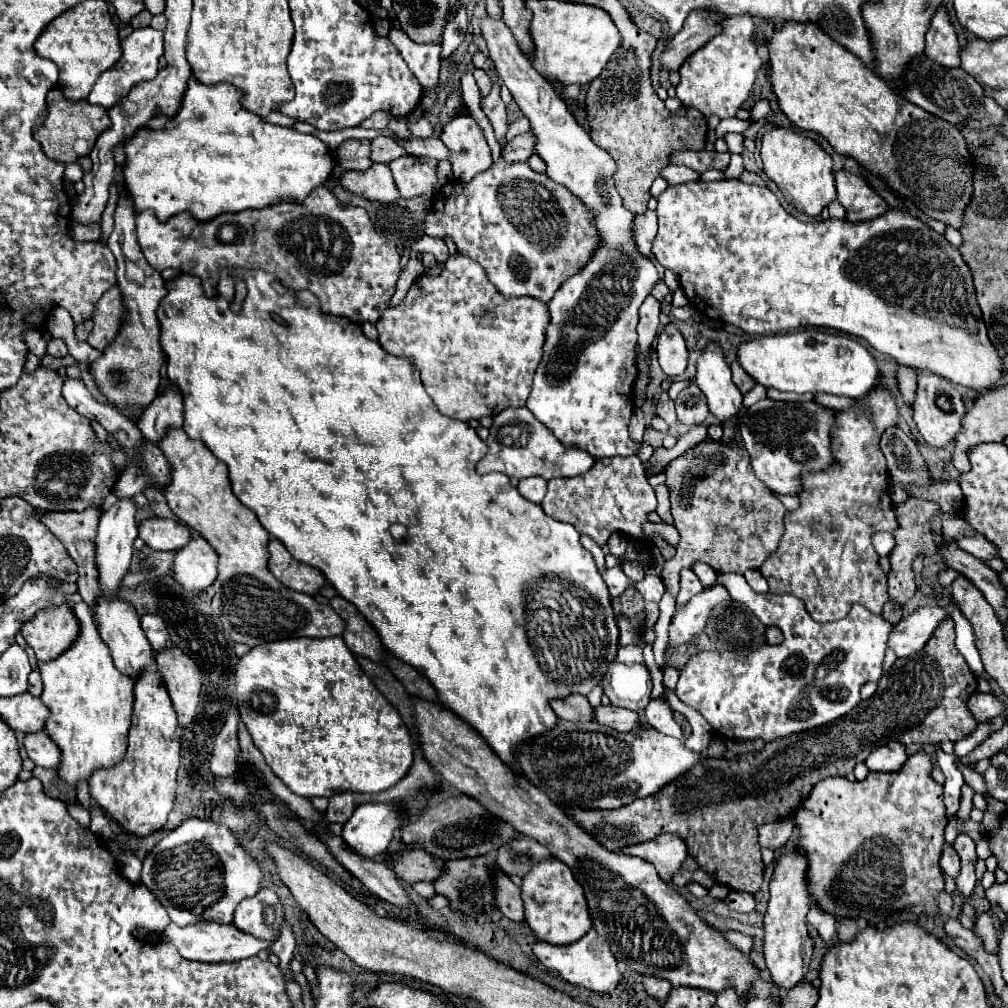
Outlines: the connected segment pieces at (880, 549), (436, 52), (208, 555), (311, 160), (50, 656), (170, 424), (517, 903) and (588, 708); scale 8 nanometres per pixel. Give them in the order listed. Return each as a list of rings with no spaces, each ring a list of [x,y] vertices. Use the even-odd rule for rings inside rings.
[[[876,532],[872,534],[873,546],[880,557],[886,557],[895,546],[895,539],[890,532]]]
[[[394,27],[391,28],[388,38],[400,50],[402,58],[406,60],[406,64],[414,72],[414,76],[418,76],[424,90],[428,90],[430,86],[436,86],[440,64],[442,64],[440,62],[440,46],[410,42],[410,38],[404,30],[396,30]]]
[[[194,534],[174,558],[174,578],[178,584],[186,586],[186,590],[202,592],[214,582],[216,564],[218,554],[210,542],[206,542],[200,534]]]
[[[190,76],[178,114],[170,118],[164,128],[140,128],[134,138],[126,140],[126,164],[122,172],[136,212],[154,210],[156,218],[166,222],[170,216],[188,210],[196,220],[204,222],[224,212],[266,208],[282,202],[304,202],[314,188],[322,186],[332,176],[338,160],[320,138],[270,124],[246,110],[242,100],[242,90],[228,82],[208,86],[196,76]]]
[[[68,604],[44,610],[22,626],[24,640],[32,646],[36,660],[54,660],[78,636],[78,620]]]
[[[166,380],[164,390],[156,394],[150,406],[146,406],[136,426],[152,444],[158,444],[158,440],[164,436],[168,428],[178,428],[182,426],[182,422],[184,422],[182,396],[178,392],[178,386],[172,386],[170,380]]]
[[[498,870],[498,910],[512,922],[524,922],[524,906],[520,898],[520,888],[510,882],[510,878]]]
[[[570,694],[570,698],[554,702],[554,712],[568,722],[594,722],[594,708],[582,694]]]

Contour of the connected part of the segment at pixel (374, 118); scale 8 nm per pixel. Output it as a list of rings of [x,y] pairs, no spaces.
[[[372,114],[370,118],[366,118],[366,122],[362,122],[364,128],[386,128],[390,120],[390,114]]]

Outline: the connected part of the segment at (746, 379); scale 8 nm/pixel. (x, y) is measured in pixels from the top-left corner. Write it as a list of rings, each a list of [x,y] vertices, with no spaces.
[[[734,360],[732,364],[730,364],[730,368],[732,368],[732,380],[734,380],[734,384],[738,386],[738,390],[742,392],[742,394],[746,394],[756,382],[754,382],[754,378],[750,378],[750,374],[746,374],[744,370],[742,370],[742,366],[738,364],[738,360]]]

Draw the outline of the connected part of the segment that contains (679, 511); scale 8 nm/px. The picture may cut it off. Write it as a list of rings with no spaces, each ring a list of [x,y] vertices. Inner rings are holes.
[[[700,444],[694,450],[686,450],[680,458],[672,460],[666,468],[666,486],[670,490],[670,502],[672,502],[672,518],[674,526],[680,532],[680,542],[676,546],[676,556],[666,562],[664,572],[666,572],[666,586],[668,590],[676,596],[678,594],[678,580],[680,580],[680,570],[682,568],[692,568],[696,562],[706,562],[710,564],[716,572],[738,572],[744,574],[750,568],[760,568],[764,560],[774,554],[778,548],[778,542],[784,534],[784,514],[782,510],[784,504],[778,500],[778,496],[762,484],[762,490],[756,482],[756,476],[750,466],[750,456],[744,446],[726,446],[726,444]],[[752,486],[752,506],[748,506],[742,500],[742,488]]]

